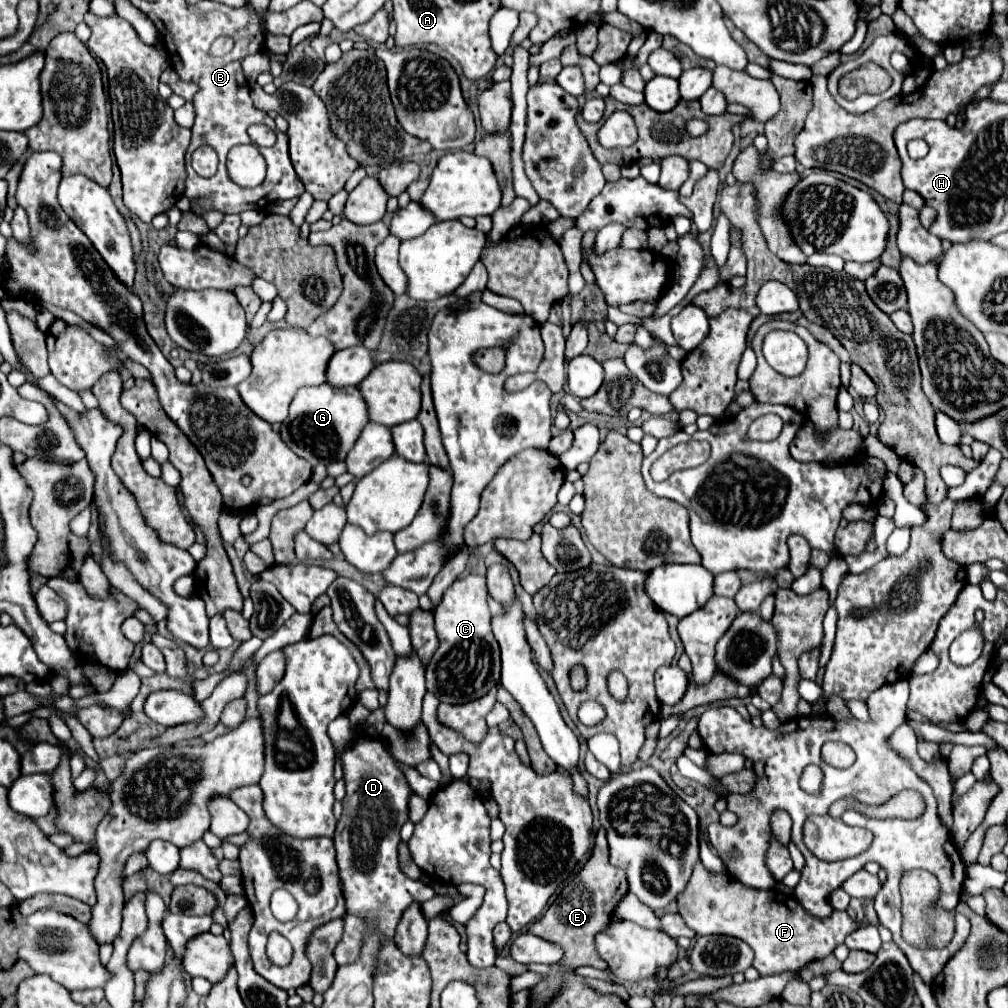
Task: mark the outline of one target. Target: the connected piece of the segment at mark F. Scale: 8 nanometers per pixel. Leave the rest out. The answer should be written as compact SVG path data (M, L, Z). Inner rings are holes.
M702 863L694 865L692 877L684 889L684 893L680 893L680 897L676 897L678 903L678 915L684 919L684 923L696 931L696 935L730 935L730 937L738 937L742 941L746 941L748 945L752 945L756 957L754 957L754 967L758 969L760 975L776 975L782 971L800 971L802 967L806 967L806 963L816 961L816 959L824 959L828 957L836 945L844 943L844 939L862 927L860 921L852 921L848 917L846 911L832 911L830 917L812 917L808 911L804 911L804 907L792 897L782 893L780 889L754 889L748 885L742 885L740 881L736 881L728 871L722 873L712 873L708 871Z

